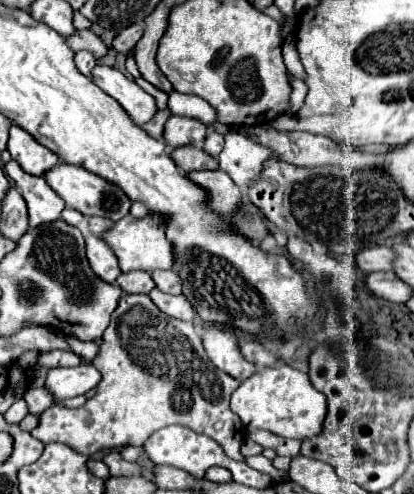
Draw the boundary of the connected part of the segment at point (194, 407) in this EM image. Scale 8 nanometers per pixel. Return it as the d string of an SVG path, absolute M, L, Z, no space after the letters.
M145 294L121 296L117 310L111 314L111 324L107 326L103 334L103 344L99 346L93 366L97 366L103 376L101 384L97 386L95 396L87 400L81 408L63 408L63 406L47 408L41 414L39 426L31 432L33 438L41 440L43 444L61 442L69 448L79 450L79 454L91 456L101 450L111 450L111 448L121 448L121 446L141 446L153 432L165 426L177 424L177 426L191 428L197 434L205 434L213 438L229 458L239 460L239 462L245 460L243 454L239 452L239 446L245 438L245 428L239 416L229 410L229 398L233 390L237 390L239 380L217 370L209 362L203 350L201 336L197 334L191 322L169 318L151 302L149 296Z

